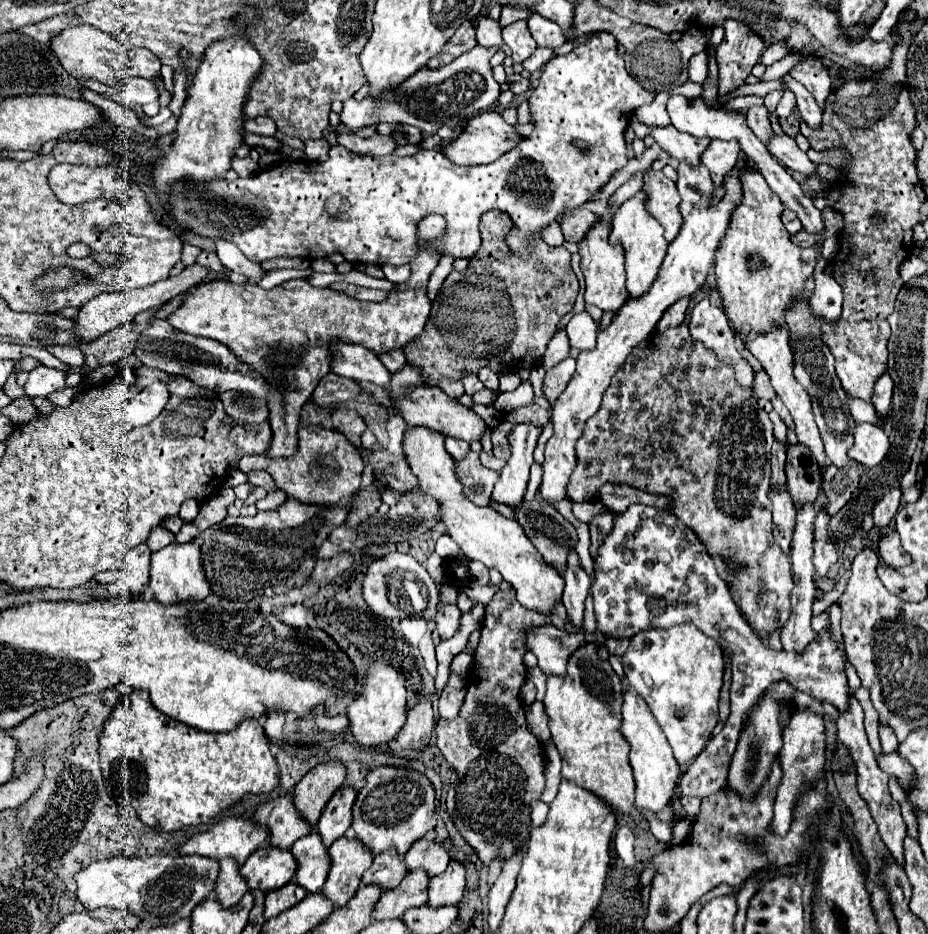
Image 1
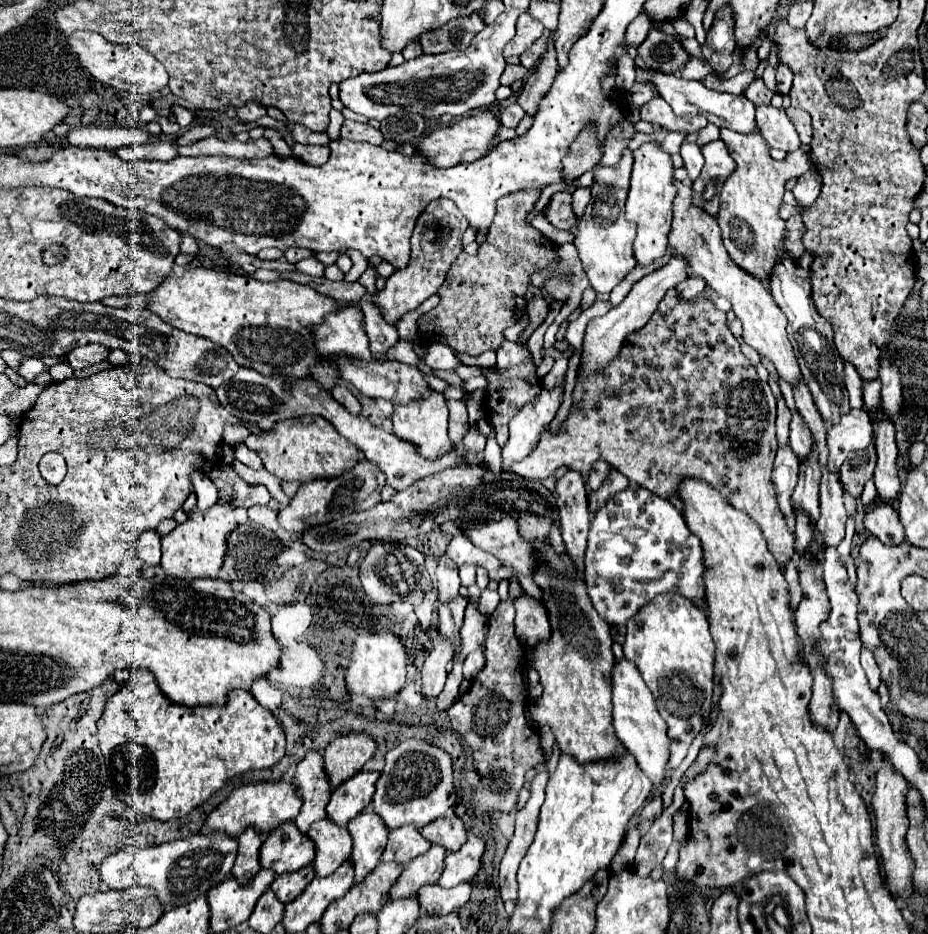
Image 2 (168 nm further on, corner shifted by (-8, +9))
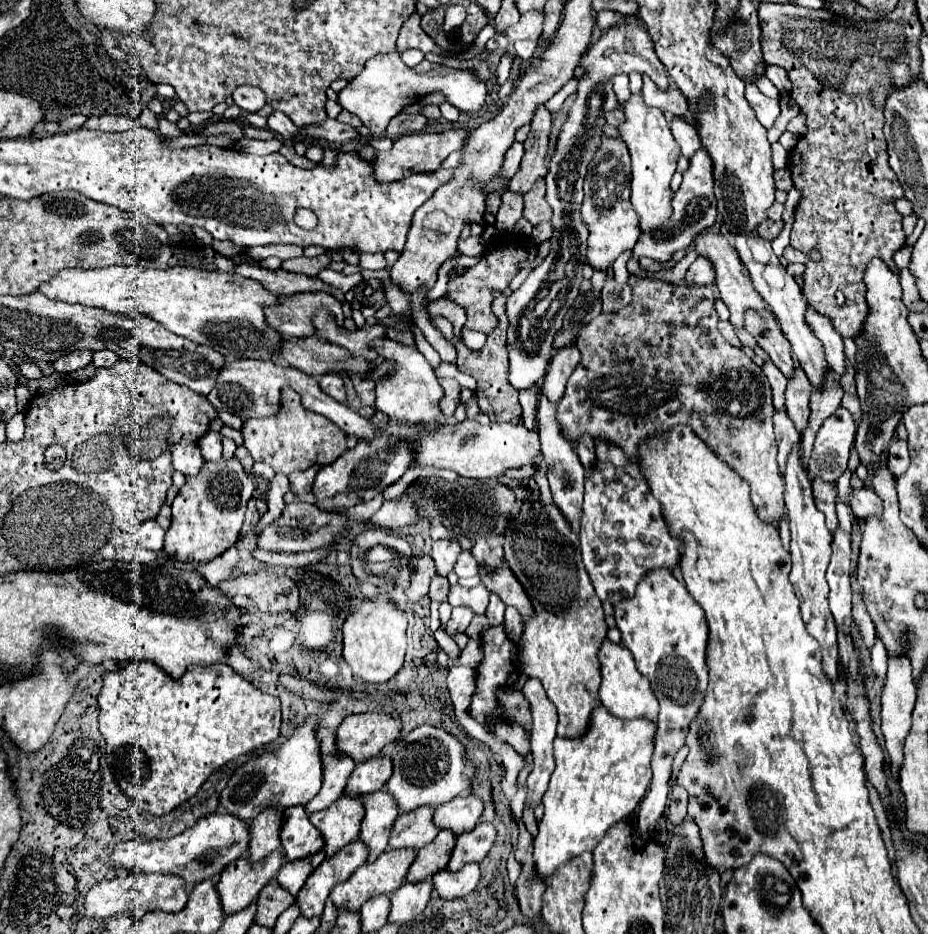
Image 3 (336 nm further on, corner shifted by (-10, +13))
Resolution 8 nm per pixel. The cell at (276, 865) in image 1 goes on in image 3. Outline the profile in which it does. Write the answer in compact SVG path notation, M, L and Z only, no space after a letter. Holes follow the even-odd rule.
M291 807L283 813L281 845L289 861L309 857L323 849L323 835L311 825L305 807Z

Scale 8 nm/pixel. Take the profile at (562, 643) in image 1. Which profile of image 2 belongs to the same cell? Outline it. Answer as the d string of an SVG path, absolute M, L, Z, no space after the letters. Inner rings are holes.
M523 595L515 601L515 609L515 633L523 645L531 647L541 639L549 639L549 615L545 615L545 607L537 599Z

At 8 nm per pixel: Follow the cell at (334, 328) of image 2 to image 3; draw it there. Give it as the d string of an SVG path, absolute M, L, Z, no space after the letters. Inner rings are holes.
M313 291L313 293L299 293L299 295L287 295L279 297L281 303L265 307L265 319L269 327L275 327L285 339L291 337L309 337L315 335L315 327L311 325L311 317L317 309L327 307L333 311L335 321L343 325L343 309L341 303L323 291Z

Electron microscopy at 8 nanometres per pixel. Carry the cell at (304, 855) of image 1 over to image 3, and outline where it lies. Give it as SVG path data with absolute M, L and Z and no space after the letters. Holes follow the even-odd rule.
M341 795L331 807L309 815L309 821L321 831L325 839L327 857L357 839L361 819L363 797L351 799L349 795Z

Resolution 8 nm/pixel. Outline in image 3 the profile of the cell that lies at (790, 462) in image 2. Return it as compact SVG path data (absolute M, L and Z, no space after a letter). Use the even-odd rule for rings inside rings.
M775 411L773 427L775 427L775 437L777 437L777 447L779 447L777 461L779 461L779 469L783 473L785 463L787 463L787 455L789 455L791 447L799 441L801 433L795 429L795 425L791 423L791 419L787 417L785 411Z

